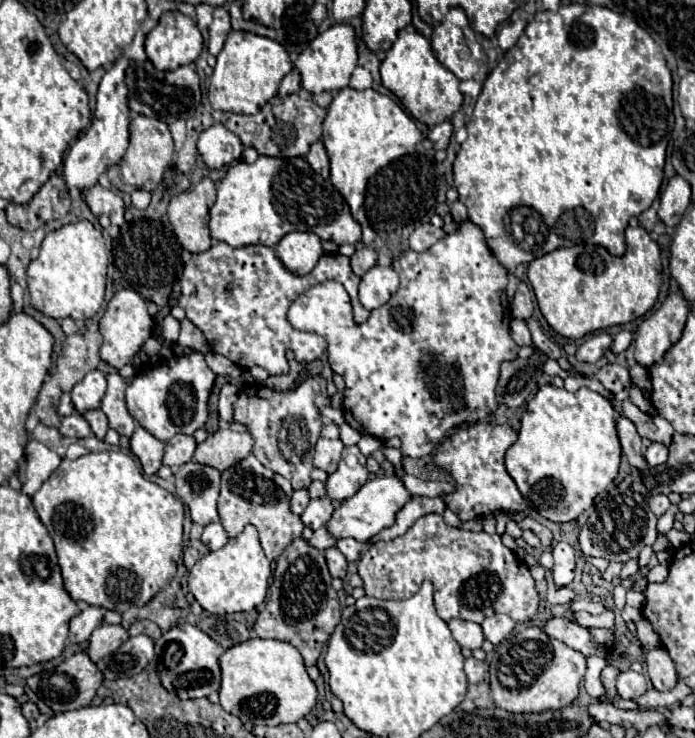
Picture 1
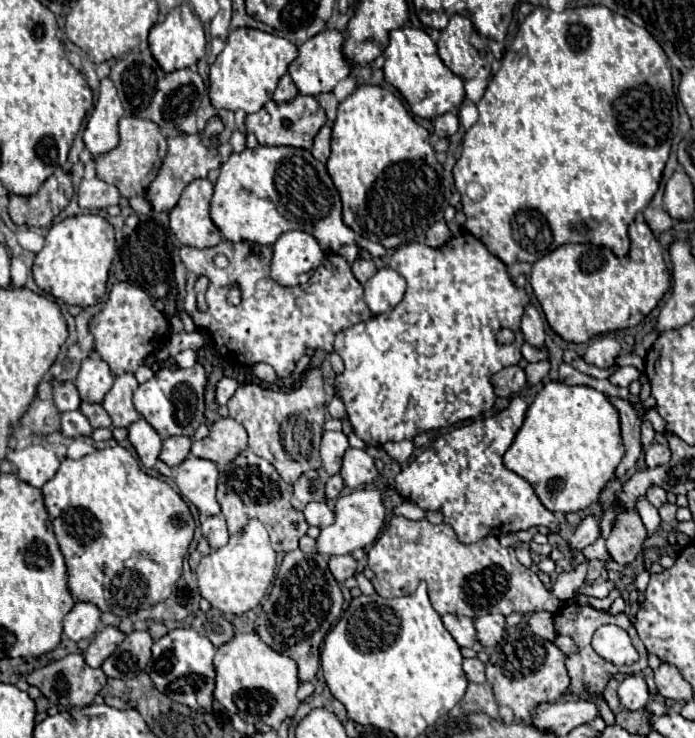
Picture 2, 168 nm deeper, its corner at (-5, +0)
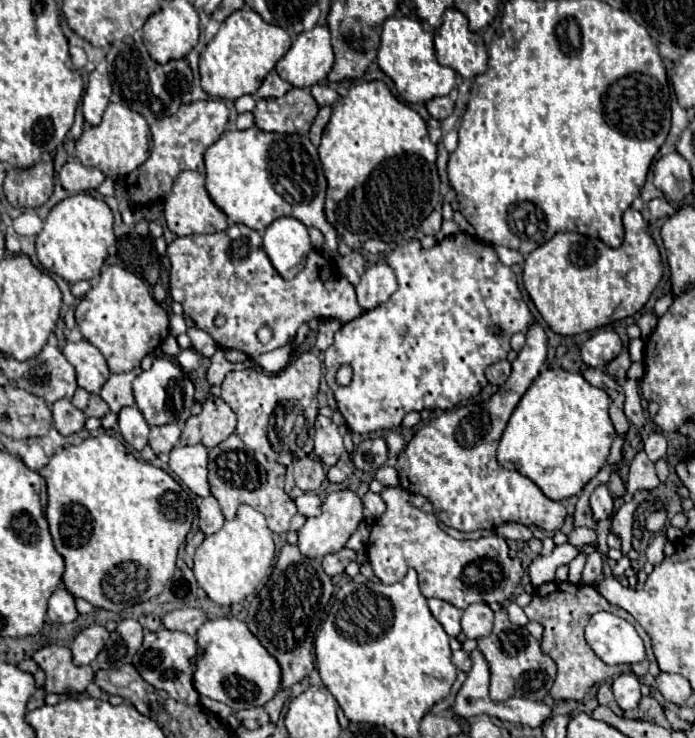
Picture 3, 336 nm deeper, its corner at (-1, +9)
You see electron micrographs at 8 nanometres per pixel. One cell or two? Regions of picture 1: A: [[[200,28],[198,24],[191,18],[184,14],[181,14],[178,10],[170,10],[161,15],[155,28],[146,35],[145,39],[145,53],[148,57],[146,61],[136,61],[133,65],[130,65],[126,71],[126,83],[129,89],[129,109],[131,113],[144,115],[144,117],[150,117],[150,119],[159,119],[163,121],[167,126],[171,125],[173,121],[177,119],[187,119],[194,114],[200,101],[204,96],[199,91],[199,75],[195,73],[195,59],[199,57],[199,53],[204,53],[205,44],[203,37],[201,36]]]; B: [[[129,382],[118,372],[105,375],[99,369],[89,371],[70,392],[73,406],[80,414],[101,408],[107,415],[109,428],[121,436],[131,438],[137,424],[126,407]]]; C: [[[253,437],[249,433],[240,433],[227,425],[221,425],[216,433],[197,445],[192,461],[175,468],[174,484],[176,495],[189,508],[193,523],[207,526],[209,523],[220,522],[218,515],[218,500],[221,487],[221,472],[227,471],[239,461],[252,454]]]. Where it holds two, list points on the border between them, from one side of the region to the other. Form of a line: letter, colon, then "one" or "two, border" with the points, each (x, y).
A: two, border (148, 59), (155, 67), (161, 70), (173, 70), (182, 64), (194, 65)
B: two, border (108, 375), (106, 377), (106, 390), (100, 400), (101, 407)
C: two, border (193, 460), (212, 466), (220, 472)

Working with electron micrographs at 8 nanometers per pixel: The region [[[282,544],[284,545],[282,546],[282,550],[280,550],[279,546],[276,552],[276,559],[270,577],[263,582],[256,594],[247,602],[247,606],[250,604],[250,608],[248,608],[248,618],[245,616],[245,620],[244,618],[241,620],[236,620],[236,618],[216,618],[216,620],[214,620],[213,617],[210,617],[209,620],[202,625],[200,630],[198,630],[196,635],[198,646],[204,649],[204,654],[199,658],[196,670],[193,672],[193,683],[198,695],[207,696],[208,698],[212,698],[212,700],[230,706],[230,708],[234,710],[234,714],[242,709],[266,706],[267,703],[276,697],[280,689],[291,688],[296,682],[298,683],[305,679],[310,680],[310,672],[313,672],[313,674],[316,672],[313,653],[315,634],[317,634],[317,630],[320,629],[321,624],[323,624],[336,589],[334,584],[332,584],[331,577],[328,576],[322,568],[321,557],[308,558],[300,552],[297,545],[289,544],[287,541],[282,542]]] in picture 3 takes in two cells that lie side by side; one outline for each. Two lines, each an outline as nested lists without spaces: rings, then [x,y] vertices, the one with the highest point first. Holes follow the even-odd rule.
[[[287,541],[282,542],[284,546],[282,546],[282,550],[280,550],[280,546],[276,552],[276,559],[275,563],[273,565],[272,572],[270,573],[270,577],[266,581],[263,582],[262,586],[260,586],[259,590],[248,600],[247,606],[250,604],[250,608],[248,608],[248,618],[245,616],[245,623],[248,625],[248,628],[250,628],[250,632],[252,632],[252,635],[256,636],[258,641],[260,641],[260,644],[274,656],[277,660],[277,664],[280,664],[281,669],[281,689],[284,688],[291,688],[291,686],[294,686],[296,682],[304,681],[305,679],[310,680],[310,672],[316,672],[315,669],[315,657],[313,653],[314,648],[314,642],[315,642],[315,634],[317,634],[317,630],[320,629],[321,624],[323,624],[323,621],[326,617],[326,613],[330,607],[330,603],[333,599],[333,595],[336,591],[334,584],[332,584],[331,577],[324,572],[322,568],[321,563],[321,557],[318,558],[308,558],[307,556],[304,556],[302,552],[300,552],[300,549],[295,544],[289,544]]]
[[[210,617],[202,625],[196,635],[198,646],[204,649],[204,654],[199,658],[195,672],[193,672],[193,683],[198,695],[207,696],[230,706],[234,714],[242,709],[264,707],[271,702],[281,689],[281,669],[276,658],[260,644],[256,636],[252,635],[250,628],[246,625],[244,618],[216,618]]]

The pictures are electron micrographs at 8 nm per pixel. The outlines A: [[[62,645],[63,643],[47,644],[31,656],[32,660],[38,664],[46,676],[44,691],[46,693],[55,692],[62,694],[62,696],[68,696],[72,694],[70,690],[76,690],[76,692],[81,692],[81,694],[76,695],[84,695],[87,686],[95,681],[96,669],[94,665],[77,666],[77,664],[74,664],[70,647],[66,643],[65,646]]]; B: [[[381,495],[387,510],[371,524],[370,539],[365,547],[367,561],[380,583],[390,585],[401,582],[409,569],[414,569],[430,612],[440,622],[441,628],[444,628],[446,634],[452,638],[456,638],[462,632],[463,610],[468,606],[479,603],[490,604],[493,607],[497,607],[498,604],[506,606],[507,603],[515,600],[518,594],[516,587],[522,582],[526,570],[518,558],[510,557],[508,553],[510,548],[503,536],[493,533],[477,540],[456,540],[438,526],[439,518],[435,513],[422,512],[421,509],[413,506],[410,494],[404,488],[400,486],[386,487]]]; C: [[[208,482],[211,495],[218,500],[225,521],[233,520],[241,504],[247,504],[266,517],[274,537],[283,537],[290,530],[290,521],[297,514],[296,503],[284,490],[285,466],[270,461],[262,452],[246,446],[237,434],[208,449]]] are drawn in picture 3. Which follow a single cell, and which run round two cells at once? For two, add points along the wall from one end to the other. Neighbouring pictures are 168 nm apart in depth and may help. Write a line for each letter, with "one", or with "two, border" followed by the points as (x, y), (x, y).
A: one
B: two, border (427, 599), (430, 597), (444, 599), (462, 611)
C: one

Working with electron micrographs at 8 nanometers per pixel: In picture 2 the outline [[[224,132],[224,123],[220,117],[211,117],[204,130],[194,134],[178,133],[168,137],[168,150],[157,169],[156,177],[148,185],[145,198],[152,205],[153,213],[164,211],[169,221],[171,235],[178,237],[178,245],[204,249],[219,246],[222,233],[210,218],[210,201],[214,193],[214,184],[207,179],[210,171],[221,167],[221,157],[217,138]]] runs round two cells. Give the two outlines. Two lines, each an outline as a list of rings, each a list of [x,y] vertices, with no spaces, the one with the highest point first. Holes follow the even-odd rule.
[[[215,116],[207,121],[204,130],[199,130],[191,135],[178,133],[178,135],[166,139],[168,150],[157,169],[156,177],[153,177],[153,181],[148,185],[144,194],[152,205],[154,214],[157,214],[157,211],[164,211],[164,214],[169,213],[178,203],[185,185],[195,179],[207,178],[210,171],[221,167],[219,147],[216,144],[219,134],[223,132],[222,118]]]
[[[207,178],[185,185],[178,203],[167,213],[171,235],[178,237],[178,245],[198,249],[219,246],[222,233],[210,218],[213,193],[214,184]]]

